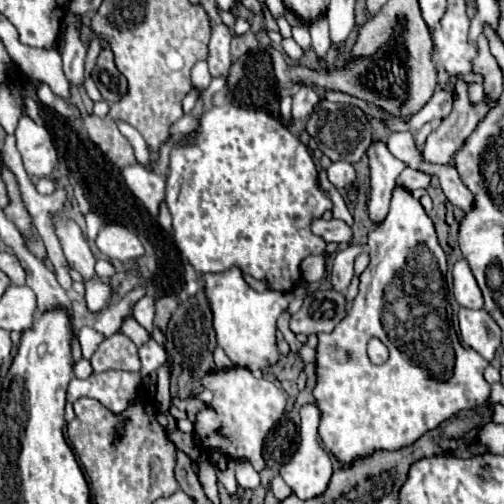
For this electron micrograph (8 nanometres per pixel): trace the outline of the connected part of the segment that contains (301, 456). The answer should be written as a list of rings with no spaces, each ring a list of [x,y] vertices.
[[[316,404],[302,406],[300,408],[300,420],[302,420],[302,426],[300,426],[300,446],[294,452],[294,456],[290,458],[290,462],[280,468],[280,476],[284,478],[284,482],[292,488],[292,492],[300,500],[310,500],[310,498],[316,498],[316,496],[326,492],[330,476],[332,476],[332,460],[322,450],[322,446],[318,444],[318,422],[320,422],[318,406]]]

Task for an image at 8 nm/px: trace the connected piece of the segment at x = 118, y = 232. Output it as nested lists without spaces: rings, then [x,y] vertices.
[[[120,224],[102,226],[96,238],[96,246],[108,258],[114,258],[120,262],[132,262],[144,256],[144,246],[138,240],[138,236]]]

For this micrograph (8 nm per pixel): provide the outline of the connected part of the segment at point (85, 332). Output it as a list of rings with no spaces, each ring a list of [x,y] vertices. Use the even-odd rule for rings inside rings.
[[[84,326],[80,328],[80,344],[82,344],[82,356],[90,358],[98,344],[102,344],[102,340],[106,340],[106,336],[102,336],[100,332],[96,332],[92,326]]]

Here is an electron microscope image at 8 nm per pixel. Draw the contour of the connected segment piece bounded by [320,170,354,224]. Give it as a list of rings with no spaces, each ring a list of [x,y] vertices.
[[[322,170],[322,172],[320,172],[320,186],[330,194],[330,200],[332,200],[332,204],[334,204],[332,214],[334,214],[336,218],[344,220],[346,224],[352,224],[352,222],[354,222],[354,218],[352,218],[352,214],[348,212],[344,198],[342,198],[342,196],[338,194],[338,190],[328,182],[328,178],[326,178],[326,170]]]

